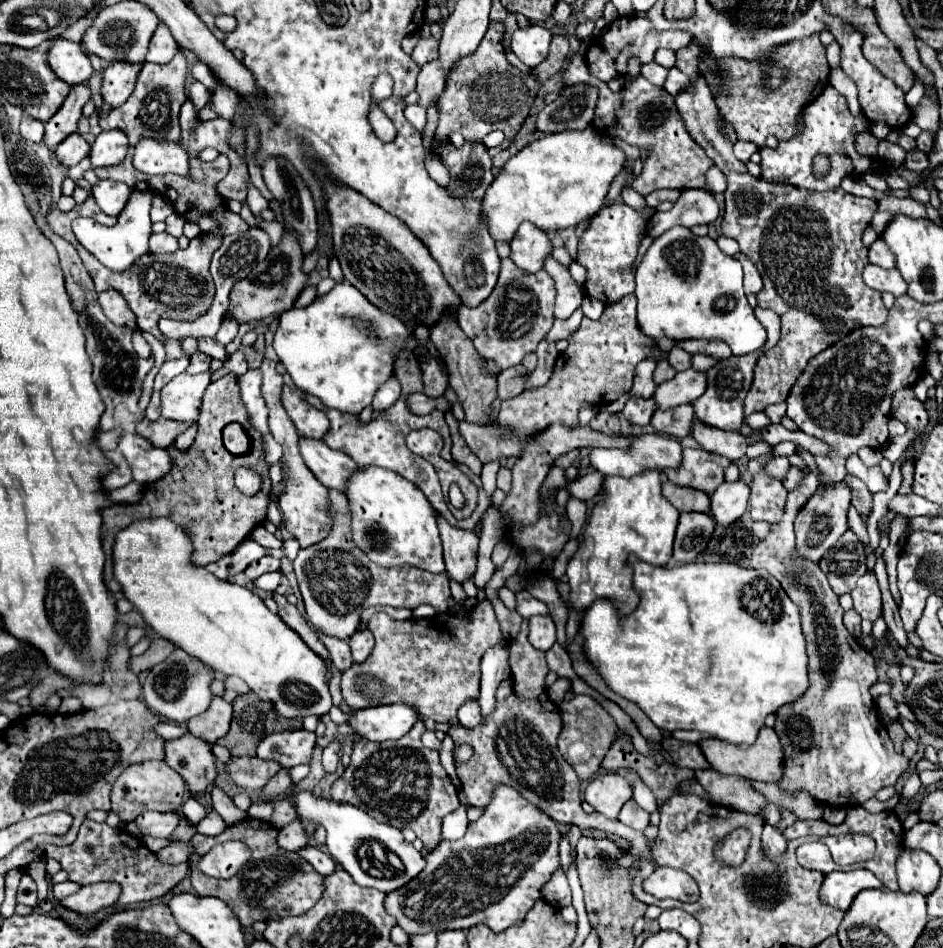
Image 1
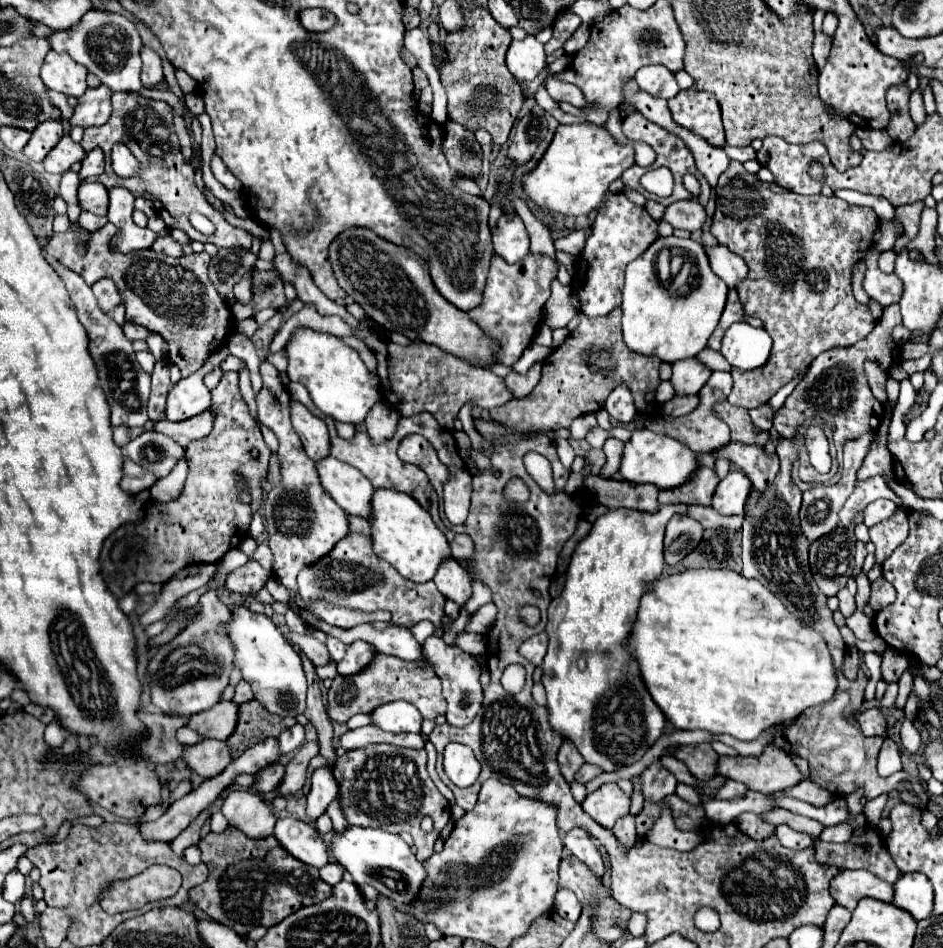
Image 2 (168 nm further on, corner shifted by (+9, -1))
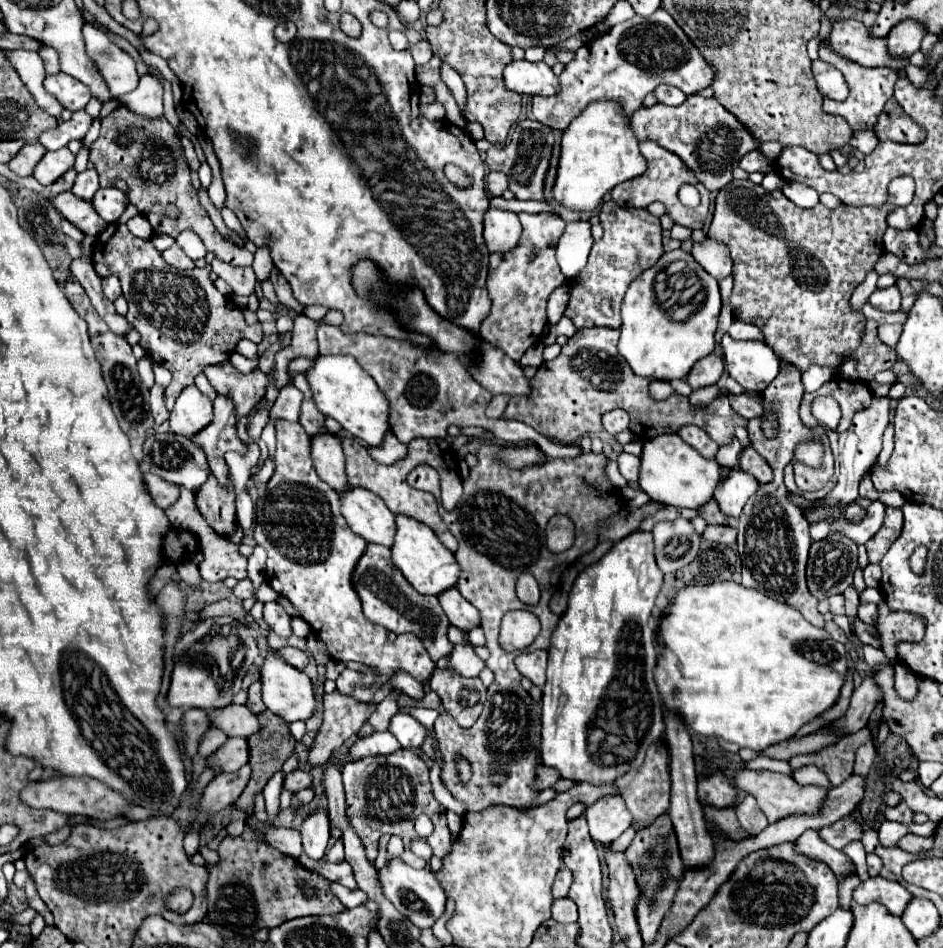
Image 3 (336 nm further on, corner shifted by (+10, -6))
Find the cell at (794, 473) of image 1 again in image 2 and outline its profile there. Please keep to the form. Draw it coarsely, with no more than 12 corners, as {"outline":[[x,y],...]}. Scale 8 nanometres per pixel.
{"outline":[[731,442],[727,456],[765,490],[779,472],[779,458],[763,446]]}

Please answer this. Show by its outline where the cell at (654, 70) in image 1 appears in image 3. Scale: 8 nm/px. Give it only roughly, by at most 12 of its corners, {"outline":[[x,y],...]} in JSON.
{"outline":[[664,85],[654,89],[654,97],[664,105],[680,105],[686,95],[678,87]]}

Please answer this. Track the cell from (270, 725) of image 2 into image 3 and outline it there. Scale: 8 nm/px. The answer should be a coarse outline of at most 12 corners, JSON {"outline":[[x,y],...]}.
{"outline":[[272,711],[250,735],[252,779],[236,807],[252,815],[254,793],[292,755],[296,739]]}

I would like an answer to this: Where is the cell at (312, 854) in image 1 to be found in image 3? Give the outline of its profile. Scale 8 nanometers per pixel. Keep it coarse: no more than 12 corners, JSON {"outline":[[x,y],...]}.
{"outline":[[336,883],[330,889],[346,907],[358,907],[366,893]]}

